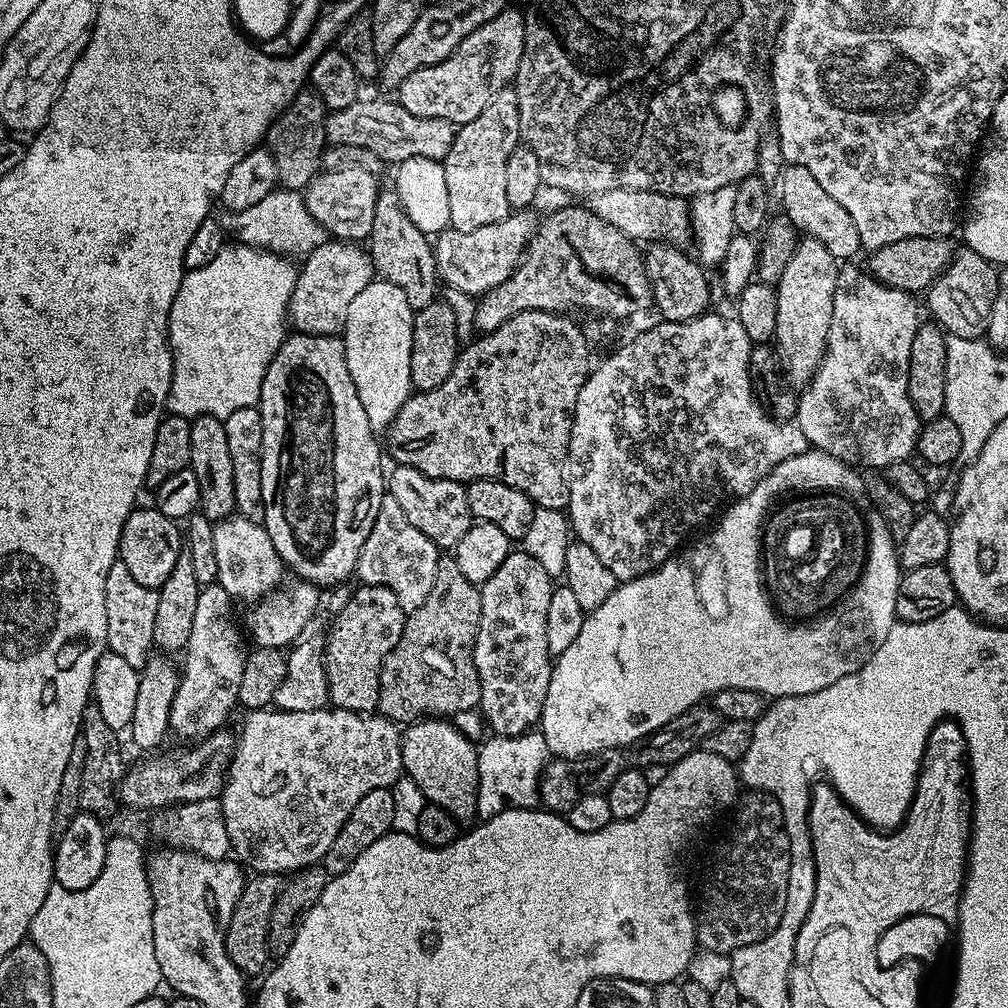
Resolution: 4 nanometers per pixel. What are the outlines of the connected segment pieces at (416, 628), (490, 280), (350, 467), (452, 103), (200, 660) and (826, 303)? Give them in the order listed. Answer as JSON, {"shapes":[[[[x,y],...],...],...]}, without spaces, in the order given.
{"shapes":[[[[448,554],[441,555],[434,587],[426,597],[426,602],[422,602],[418,610],[407,613],[398,646],[394,646],[386,662],[382,662],[378,690],[379,715],[397,726],[407,726],[421,718],[454,718],[463,712],[479,709],[480,679],[474,666],[474,646],[481,610],[479,587],[462,575],[456,559]]],[[[520,210],[510,214],[502,222],[490,222],[490,226],[478,226],[478,230],[458,230],[454,227],[447,227],[439,233],[434,240],[434,251],[436,253],[436,275],[441,281],[448,283],[447,286],[453,292],[465,292],[467,296],[479,298],[484,293],[502,286],[506,278],[520,264],[520,257],[524,255],[524,249],[528,246],[528,239],[536,231],[538,223],[527,211]]],[[[292,334],[284,340],[280,349],[269,362],[265,377],[262,378],[260,401],[258,403],[262,418],[262,502],[264,503],[264,528],[270,534],[270,542],[274,542],[274,550],[278,550],[280,560],[285,569],[296,571],[299,579],[309,584],[340,584],[347,576],[356,571],[358,554],[362,550],[362,542],[366,542],[366,534],[370,534],[370,526],[374,526],[374,518],[378,518],[378,510],[386,495],[386,468],[380,465],[382,446],[376,442],[377,433],[372,431],[370,418],[366,418],[366,410],[362,410],[362,402],[358,399],[358,390],[354,390],[354,378],[350,378],[350,370],[346,366],[346,350],[340,336],[306,336]]],[[[509,6],[486,26],[478,26],[445,60],[414,70],[410,78],[403,80],[398,103],[418,118],[442,118],[454,126],[474,122],[496,99],[496,94],[515,81],[526,42],[524,18],[523,11]]],[[[220,583],[201,587],[198,606],[194,609],[196,631],[190,634],[190,642],[182,656],[184,668],[179,673],[169,716],[171,731],[185,736],[188,742],[199,742],[213,732],[221,731],[227,725],[224,723],[232,707],[235,709],[238,704],[238,686],[242,686],[242,670],[246,666],[248,652],[244,648],[241,625],[239,628],[232,617],[232,607],[232,596]]],[[[801,239],[796,245],[786,270],[774,285],[778,298],[778,326],[774,337],[778,349],[778,368],[793,389],[800,390],[814,378],[828,349],[830,314],[834,314],[834,286],[838,262],[822,242]]]]}

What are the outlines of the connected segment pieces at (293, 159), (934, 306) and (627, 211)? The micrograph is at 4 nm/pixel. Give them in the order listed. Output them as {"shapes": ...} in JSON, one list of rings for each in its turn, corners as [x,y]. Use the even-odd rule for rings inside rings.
{"shapes":[[[[302,90],[288,103],[284,113],[273,122],[266,137],[267,147],[272,149],[278,162],[279,187],[303,190],[321,171],[328,135],[324,127],[329,109],[314,90]]],[[[963,247],[955,253],[945,270],[926,291],[931,319],[944,329],[948,336],[979,340],[987,333],[990,306],[998,294],[998,268],[986,258]]],[[[615,188],[598,192],[591,197],[590,207],[598,218],[610,222],[633,242],[659,242],[661,244],[684,246],[692,234],[690,204],[683,196],[667,196],[650,190]]]]}

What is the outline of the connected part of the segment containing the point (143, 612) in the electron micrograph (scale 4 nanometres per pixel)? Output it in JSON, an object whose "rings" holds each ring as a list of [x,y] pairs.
{"rings":[[[122,563],[110,566],[106,573],[106,634],[107,651],[126,658],[127,662],[141,669],[146,657],[153,651],[154,618],[158,611],[158,591],[150,586],[142,586],[130,575],[130,570]]]}

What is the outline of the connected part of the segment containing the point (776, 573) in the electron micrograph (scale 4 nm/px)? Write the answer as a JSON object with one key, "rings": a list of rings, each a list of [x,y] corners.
{"rings":[[[808,494],[803,498],[805,500],[792,500],[785,508],[775,509],[765,521],[761,535],[765,589],[771,603],[784,618],[812,618],[829,611],[860,579],[868,554],[870,536],[866,531],[866,520],[848,501],[851,499],[840,494]]]}

